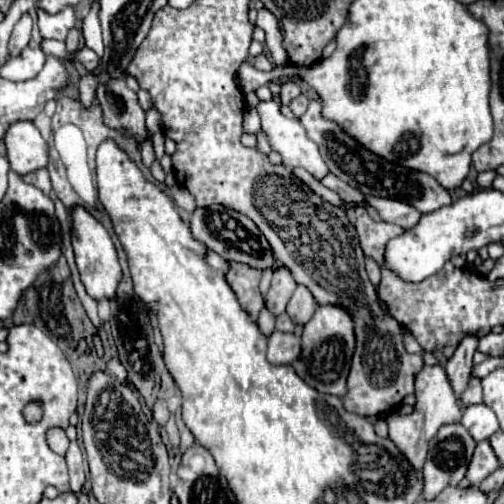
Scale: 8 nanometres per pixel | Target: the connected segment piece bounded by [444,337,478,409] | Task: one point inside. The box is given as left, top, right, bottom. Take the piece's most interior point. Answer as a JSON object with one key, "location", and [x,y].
{"location":[458,367]}

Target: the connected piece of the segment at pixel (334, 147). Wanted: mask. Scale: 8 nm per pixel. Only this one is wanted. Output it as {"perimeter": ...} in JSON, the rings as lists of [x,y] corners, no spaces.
{"perimeter":[[[320,99],[310,101],[308,111],[300,117],[300,123],[304,125],[308,137],[318,143],[320,155],[326,161],[330,173],[340,177],[344,183],[350,187],[362,191],[364,195],[374,195],[374,197],[390,197],[390,199],[400,199],[410,203],[422,213],[432,213],[434,209],[440,209],[444,205],[452,203],[450,193],[430,175],[414,169],[406,169],[398,163],[386,161],[384,157],[378,157],[376,153],[364,149],[354,137],[350,137],[338,123],[328,121],[322,117],[322,103]]]}

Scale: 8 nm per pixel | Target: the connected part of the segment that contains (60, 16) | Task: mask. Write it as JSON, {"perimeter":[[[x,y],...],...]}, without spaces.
{"perimeter":[[[68,5],[66,9],[50,15],[42,7],[36,7],[38,13],[38,29],[44,39],[56,39],[56,41],[66,41],[68,31],[76,23],[76,13],[74,5]]]}

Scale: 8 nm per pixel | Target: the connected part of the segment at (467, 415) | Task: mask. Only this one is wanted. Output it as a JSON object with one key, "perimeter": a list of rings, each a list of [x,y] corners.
{"perimeter":[[[484,403],[466,407],[460,423],[470,431],[474,441],[484,441],[498,431],[498,419],[496,419],[494,411],[490,407],[486,407]]]}

